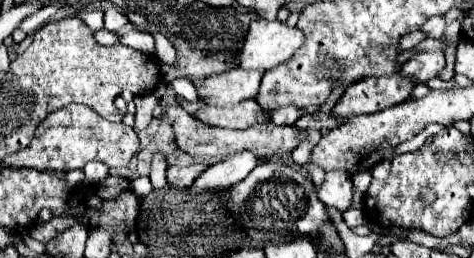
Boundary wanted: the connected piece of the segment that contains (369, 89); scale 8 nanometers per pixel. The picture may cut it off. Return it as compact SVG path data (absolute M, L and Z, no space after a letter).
M403 73L391 77L365 77L351 85L333 107L333 115L367 115L399 105L411 97L415 81Z

